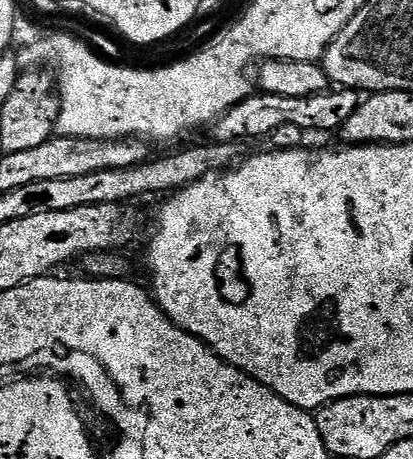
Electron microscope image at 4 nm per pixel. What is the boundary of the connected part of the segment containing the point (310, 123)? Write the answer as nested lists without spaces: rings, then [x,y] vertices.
[[[327,87],[320,94],[308,94],[306,98],[284,98],[280,94],[258,92],[245,96],[227,112],[222,113],[212,125],[213,143],[232,144],[242,140],[254,140],[257,136],[268,138],[276,126],[300,126],[304,130],[316,130],[323,134],[337,133],[352,118],[360,103],[360,93],[356,88]]]

